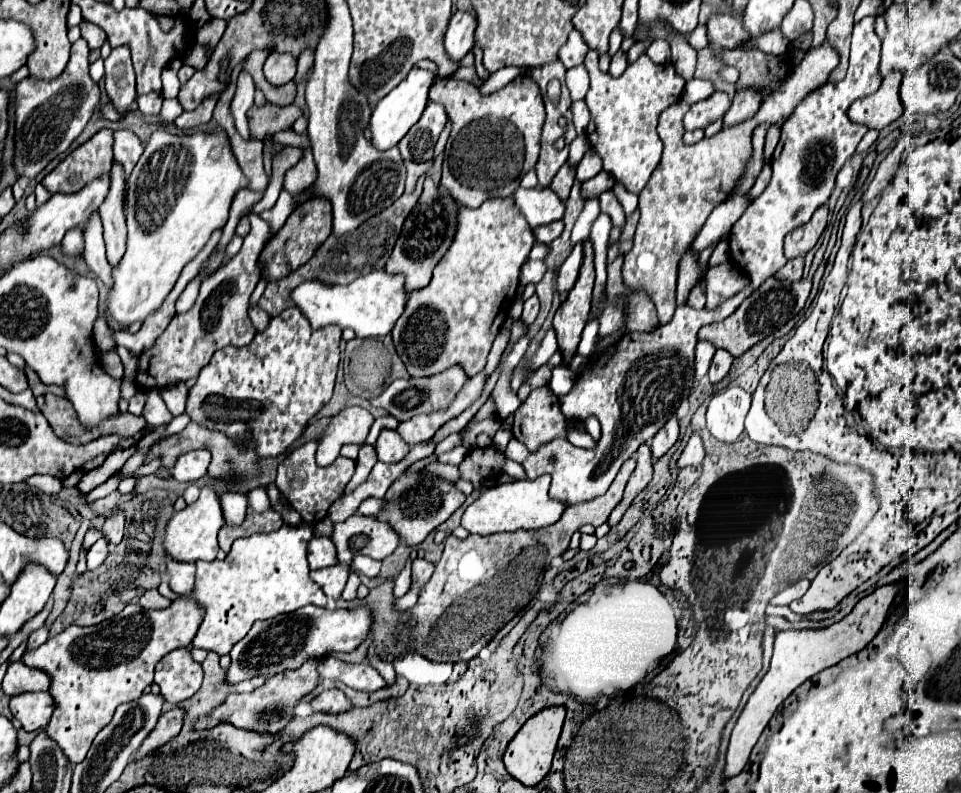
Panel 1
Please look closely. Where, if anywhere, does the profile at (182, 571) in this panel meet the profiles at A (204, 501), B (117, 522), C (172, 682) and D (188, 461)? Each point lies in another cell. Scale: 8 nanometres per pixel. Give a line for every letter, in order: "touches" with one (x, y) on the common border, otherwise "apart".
A: touches (181, 560)
B: apart
C: apart
D: apart

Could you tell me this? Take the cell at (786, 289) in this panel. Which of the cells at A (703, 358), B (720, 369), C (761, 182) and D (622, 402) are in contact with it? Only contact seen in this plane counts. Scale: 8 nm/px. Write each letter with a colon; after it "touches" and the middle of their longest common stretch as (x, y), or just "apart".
A: touches (709, 342)
B: touches (728, 351)
C: apart
D: touches (724, 318)

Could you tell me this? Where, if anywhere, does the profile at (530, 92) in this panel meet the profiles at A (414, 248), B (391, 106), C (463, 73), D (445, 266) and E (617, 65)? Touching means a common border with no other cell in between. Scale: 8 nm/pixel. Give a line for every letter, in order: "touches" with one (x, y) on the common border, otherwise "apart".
A: touches (453, 197)
B: touches (428, 92)
C: touches (462, 80)
D: touches (483, 202)
E: apart

